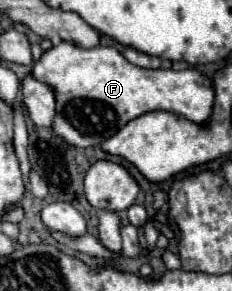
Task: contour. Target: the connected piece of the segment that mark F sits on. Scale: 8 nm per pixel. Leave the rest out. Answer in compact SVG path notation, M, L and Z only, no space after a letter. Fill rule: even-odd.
M62 41L60 45L44 51L42 57L32 63L30 75L34 79L32 77L22 79L22 103L24 103L28 117L34 121L36 127L50 127L50 123L52 123L52 131L58 137L62 137L68 145L74 145L80 149L102 145L108 137L112 137L116 131L120 131L128 121L148 113L148 111L162 109L162 111L182 115L194 123L204 123L210 117L212 103L214 103L212 83L200 71L196 71L196 69L184 69L184 71L142 69L142 67L128 63L122 57L122 53L116 51L114 47L104 47L104 45L98 45L92 49L82 49L82 47L72 45L70 41Z

